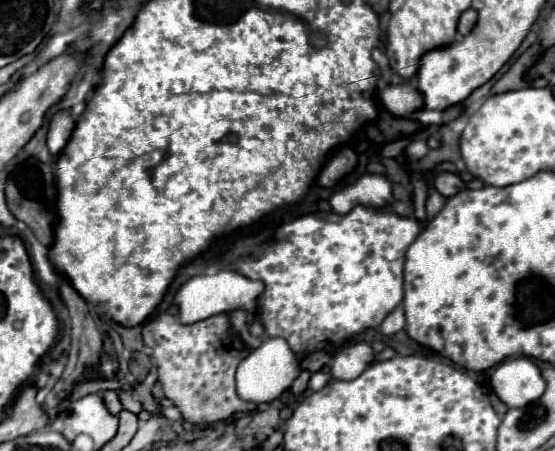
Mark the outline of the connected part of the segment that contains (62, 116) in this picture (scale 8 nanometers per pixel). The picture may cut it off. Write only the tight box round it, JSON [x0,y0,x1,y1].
[47,110,75,158]

